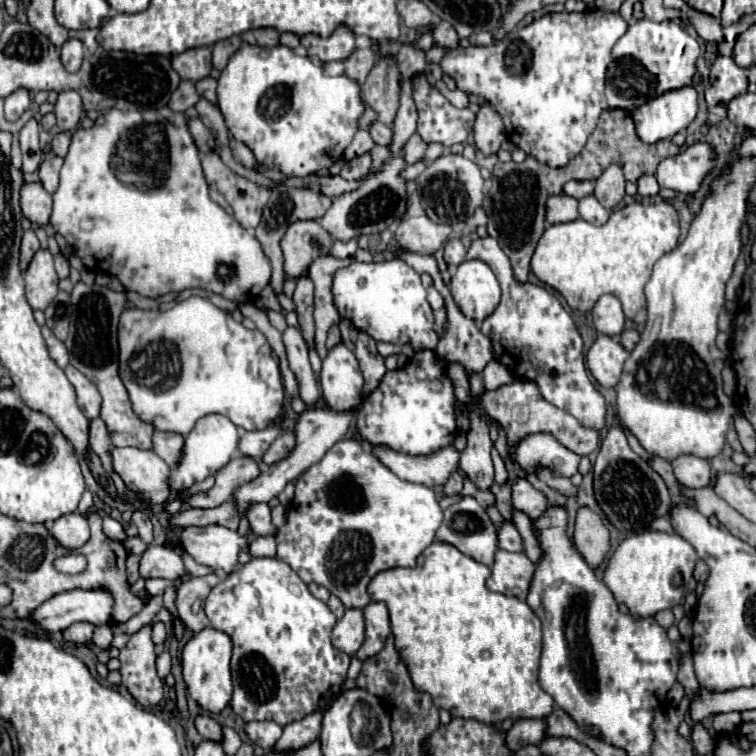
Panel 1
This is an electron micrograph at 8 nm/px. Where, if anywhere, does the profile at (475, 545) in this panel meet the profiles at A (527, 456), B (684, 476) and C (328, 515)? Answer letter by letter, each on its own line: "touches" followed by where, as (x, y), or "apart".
A: apart
B: apart
C: touches (439, 524)

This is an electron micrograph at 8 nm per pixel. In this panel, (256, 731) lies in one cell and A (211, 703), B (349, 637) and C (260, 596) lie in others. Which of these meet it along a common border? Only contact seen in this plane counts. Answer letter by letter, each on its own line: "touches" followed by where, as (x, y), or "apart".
A: apart
B: apart
C: touches (266, 719)

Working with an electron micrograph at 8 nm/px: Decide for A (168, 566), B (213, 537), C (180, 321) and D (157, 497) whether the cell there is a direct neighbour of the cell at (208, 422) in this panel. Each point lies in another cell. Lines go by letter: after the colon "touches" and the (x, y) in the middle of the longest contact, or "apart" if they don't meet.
A: apart
B: apart
C: touches (221, 415)
D: touches (167, 482)

